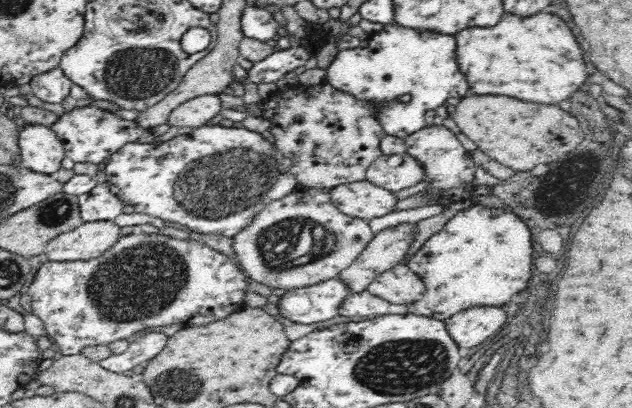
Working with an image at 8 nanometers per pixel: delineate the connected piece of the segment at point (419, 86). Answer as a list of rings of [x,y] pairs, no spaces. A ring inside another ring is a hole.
[[[394,23],[369,37],[368,46],[342,49],[325,70],[325,83],[373,106],[373,117],[384,134],[405,140],[426,127],[427,110],[442,106],[450,96],[462,98],[468,82],[456,68],[454,36],[416,32]]]

